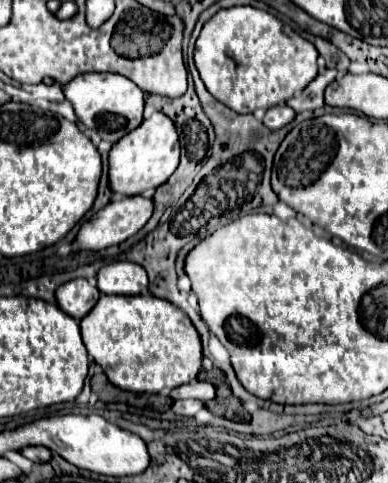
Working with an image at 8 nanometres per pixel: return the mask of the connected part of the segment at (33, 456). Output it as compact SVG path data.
M29 446L29 448L23 448L21 454L27 456L31 462L49 462L53 456L53 452L45 446Z

